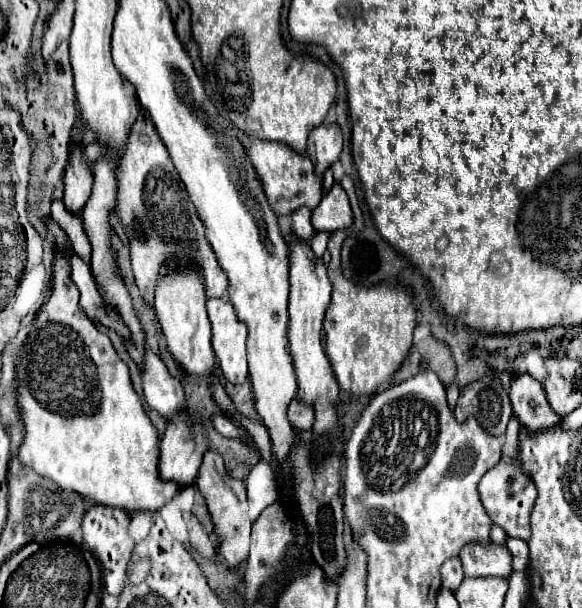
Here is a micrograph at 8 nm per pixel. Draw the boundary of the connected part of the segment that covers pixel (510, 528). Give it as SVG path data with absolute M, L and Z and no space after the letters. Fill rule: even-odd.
M511 416L507 432L505 432L505 444L501 448L501 460L483 476L479 482L479 494L483 496L483 504L495 524L499 524L509 536L529 540L531 538L531 510L537 500L537 488L531 478L523 472L519 466L519 424L515 416ZM495 484L495 488L487 488Z

